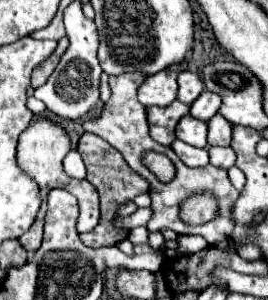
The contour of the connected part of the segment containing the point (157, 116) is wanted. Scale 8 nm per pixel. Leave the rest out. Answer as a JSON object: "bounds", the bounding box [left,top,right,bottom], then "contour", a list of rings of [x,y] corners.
{"bounds":[148,101,190,145],"contour":[[[174,101],[168,107],[148,107],[148,123],[150,123],[150,137],[162,145],[170,145],[174,137],[176,123],[190,111],[188,105],[182,105],[180,101]]]}

